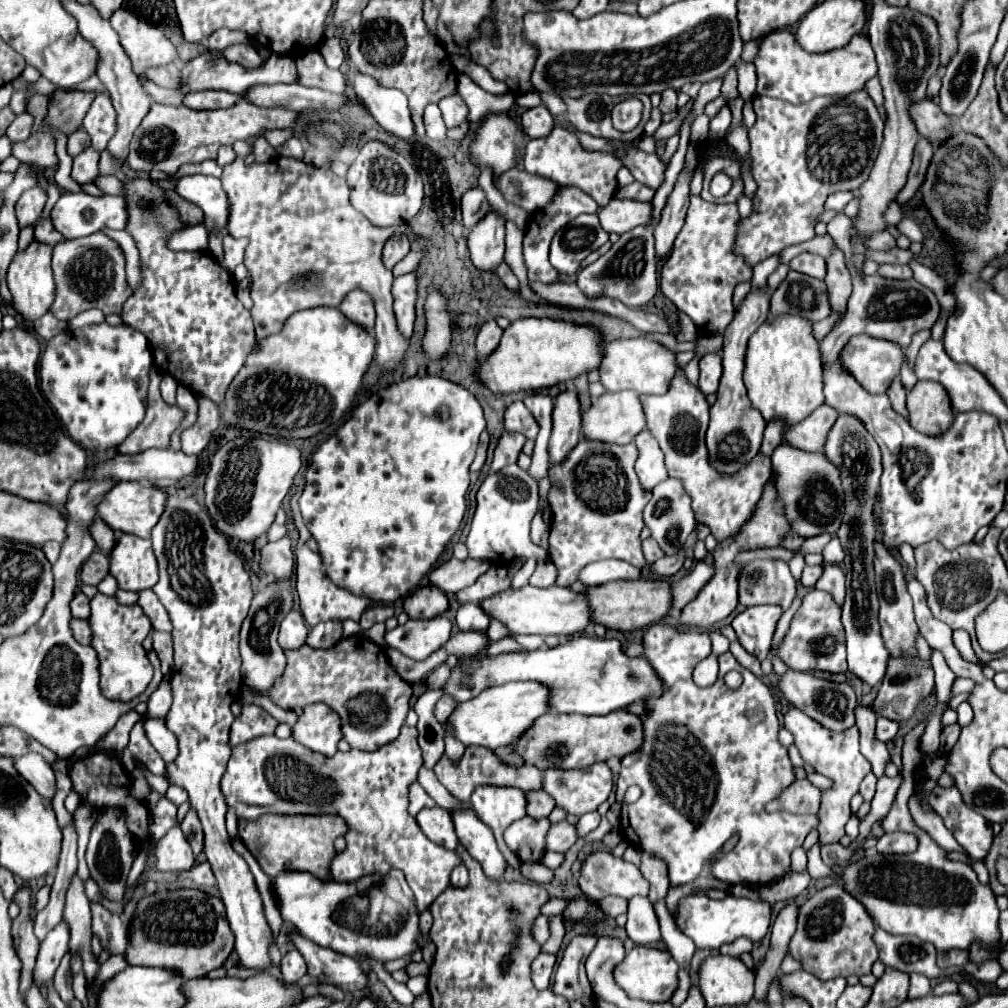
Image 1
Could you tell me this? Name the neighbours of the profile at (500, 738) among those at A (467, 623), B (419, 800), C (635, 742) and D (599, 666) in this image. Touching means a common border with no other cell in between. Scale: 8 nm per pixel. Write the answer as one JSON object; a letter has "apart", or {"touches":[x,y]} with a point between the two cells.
{"A":"apart","B":"apart","C":{"touches":[530,726]},"D":{"touches":[510,682]}}

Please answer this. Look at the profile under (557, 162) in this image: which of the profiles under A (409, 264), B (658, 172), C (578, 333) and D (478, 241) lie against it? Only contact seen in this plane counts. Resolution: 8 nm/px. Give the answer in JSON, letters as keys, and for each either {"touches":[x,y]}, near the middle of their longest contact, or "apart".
{"A":"apart","B":{"touches":[620,160]},"C":"apart","D":"apart"}

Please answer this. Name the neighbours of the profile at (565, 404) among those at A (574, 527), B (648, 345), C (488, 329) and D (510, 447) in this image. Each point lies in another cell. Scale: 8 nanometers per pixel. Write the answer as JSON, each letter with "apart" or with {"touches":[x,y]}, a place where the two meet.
{"A":{"touches":[568,454]},"B":"apart","C":"apart","D":"apart"}

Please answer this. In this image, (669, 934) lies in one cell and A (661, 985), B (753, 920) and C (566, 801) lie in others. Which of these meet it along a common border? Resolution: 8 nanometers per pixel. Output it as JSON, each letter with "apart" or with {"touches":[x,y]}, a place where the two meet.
{"A":{"touches":[673,957]},"B":{"touches":[683,931]},"C":"apart"}

